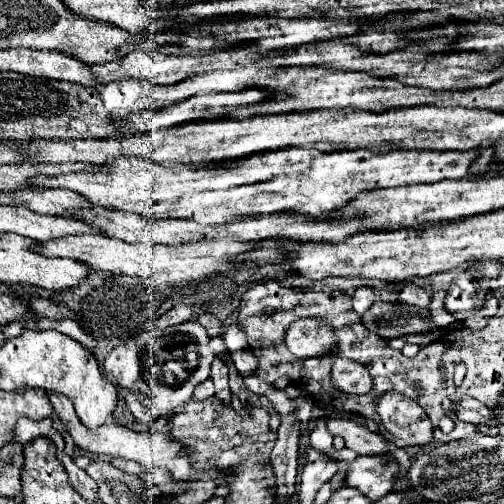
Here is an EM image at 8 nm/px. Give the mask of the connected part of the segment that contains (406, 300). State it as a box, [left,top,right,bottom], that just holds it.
[399,283,429,307]

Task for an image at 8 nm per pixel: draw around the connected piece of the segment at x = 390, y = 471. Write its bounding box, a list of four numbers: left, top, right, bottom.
[345,455,399,499]

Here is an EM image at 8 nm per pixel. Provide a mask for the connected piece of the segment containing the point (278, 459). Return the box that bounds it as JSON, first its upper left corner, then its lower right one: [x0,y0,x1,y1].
[271,411,301,497]

